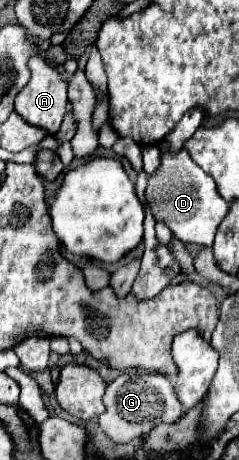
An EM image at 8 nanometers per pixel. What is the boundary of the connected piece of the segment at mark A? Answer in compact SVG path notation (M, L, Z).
M34 56L30 62L30 84L16 96L16 112L32 126L38 126L42 130L46 130L50 136L54 136L62 124L62 118L66 114L66 106L68 106L68 82L62 78L62 74L52 68L44 58Z

